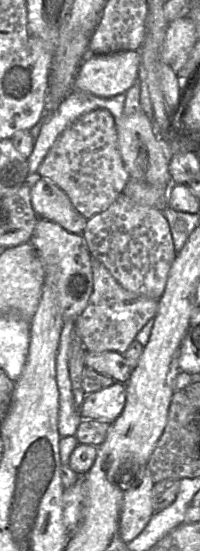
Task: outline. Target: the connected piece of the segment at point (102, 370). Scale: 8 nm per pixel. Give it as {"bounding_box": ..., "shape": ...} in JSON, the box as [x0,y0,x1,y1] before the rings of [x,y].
{"bounding_box":[85,351,132,384],"shape":[[[85,351],[85,366],[122,384],[127,383],[132,372],[123,354],[115,351]]]}

